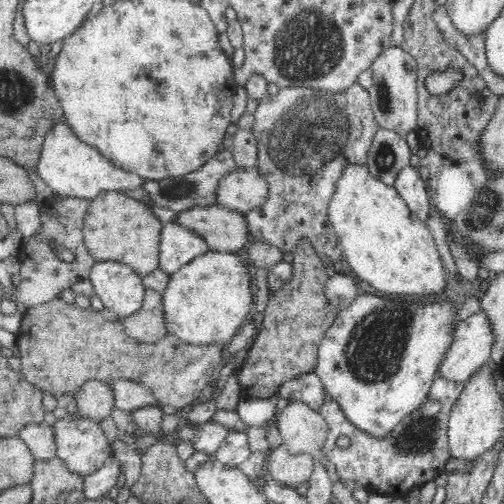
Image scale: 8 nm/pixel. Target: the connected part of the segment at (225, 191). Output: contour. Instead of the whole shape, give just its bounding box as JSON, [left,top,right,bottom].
[217,165,270,214]

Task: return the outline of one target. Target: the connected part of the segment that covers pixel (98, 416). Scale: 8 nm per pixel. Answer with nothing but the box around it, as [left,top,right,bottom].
[73,381,115,421]

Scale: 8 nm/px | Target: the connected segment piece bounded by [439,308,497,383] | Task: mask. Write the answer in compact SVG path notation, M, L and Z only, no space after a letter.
M484 309L461 321L456 329L454 344L442 361L439 374L448 380L464 383L468 376L491 358L497 339L494 325Z

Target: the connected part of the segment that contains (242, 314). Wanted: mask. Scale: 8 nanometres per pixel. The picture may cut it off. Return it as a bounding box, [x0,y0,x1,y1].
[163,250,254,344]

